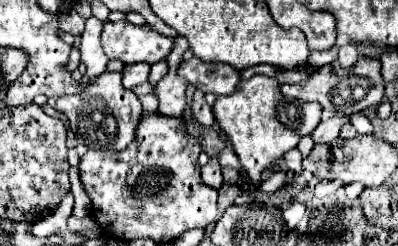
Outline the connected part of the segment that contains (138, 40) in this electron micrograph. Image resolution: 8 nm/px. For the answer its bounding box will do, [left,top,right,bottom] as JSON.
[102,20,174,64]

